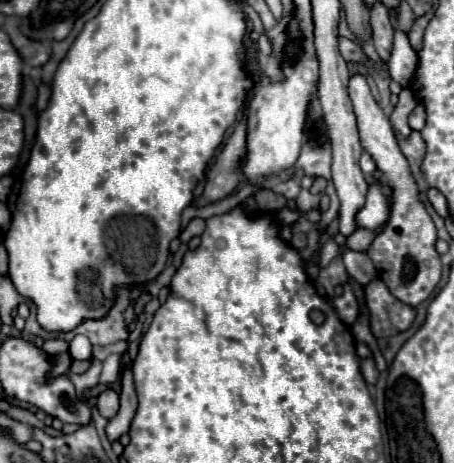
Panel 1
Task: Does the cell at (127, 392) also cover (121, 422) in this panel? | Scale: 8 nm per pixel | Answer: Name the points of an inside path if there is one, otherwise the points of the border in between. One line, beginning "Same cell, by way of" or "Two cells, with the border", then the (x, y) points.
Same cell, by way of (127, 407)

